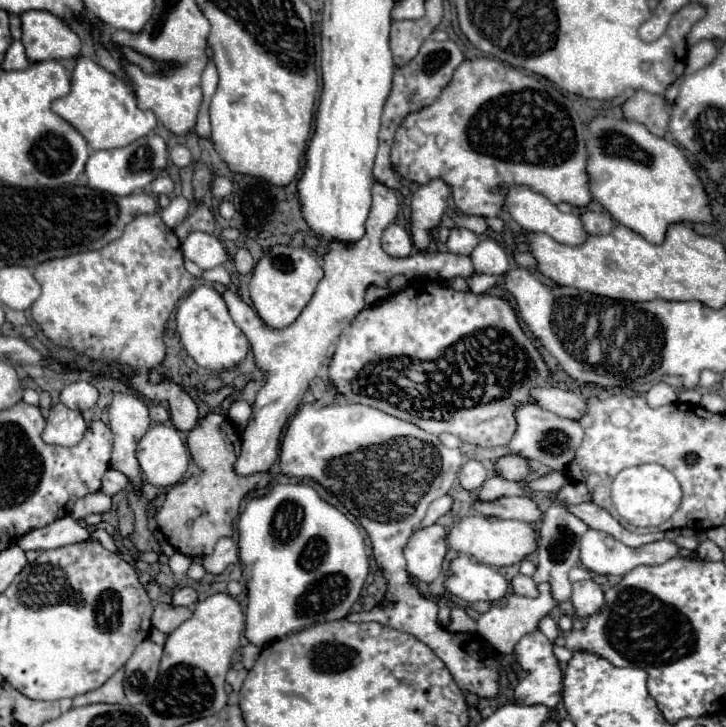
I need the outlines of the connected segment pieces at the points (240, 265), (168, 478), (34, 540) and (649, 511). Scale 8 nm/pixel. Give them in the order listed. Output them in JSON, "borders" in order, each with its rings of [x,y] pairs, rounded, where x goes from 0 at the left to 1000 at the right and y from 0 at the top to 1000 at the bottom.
{"borders":[[[[329,341],[321,358],[324,358],[324,369],[326,369],[329,377],[343,377],[348,371],[348,366],[351,366],[351,360],[348,360],[340,341]]],[[[211,583],[191,605],[186,627],[200,660],[213,669],[244,666],[260,638],[260,624],[247,594],[230,583]]],[[[90,710],[67,721],[65,726],[51,726],[48,732],[37,732],[37,737],[29,737],[23,748],[40,759],[40,757],[73,757],[92,748],[109,748],[125,743],[123,726],[109,721],[103,713]]],[[[883,638],[861,644],[847,655],[842,682],[853,710],[864,721],[888,726],[888,724],[908,724],[916,715],[921,715],[927,704],[935,699],[941,680],[933,657],[919,644],[913,644],[910,638]]]]}

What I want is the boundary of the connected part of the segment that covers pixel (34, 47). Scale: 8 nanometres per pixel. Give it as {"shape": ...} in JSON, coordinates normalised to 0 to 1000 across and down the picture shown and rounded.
{"shape":[[[59,14],[29,19],[32,63],[43,85],[103,80],[112,69],[109,50],[79,22]]]}

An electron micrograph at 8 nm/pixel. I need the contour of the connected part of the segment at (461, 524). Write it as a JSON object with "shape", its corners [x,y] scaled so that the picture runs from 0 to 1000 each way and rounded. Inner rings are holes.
{"shape":[[[640,710],[629,715],[618,735],[616,746],[624,757],[652,765],[654,770],[674,776],[674,779],[707,779],[718,773],[723,765],[740,757],[740,732],[718,715],[687,715],[687,713],[668,713],[668,710]]]}

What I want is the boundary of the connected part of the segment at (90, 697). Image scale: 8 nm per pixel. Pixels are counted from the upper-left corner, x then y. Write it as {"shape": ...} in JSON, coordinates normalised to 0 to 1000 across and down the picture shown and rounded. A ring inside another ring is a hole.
{"shape":[[[164,922],[139,946],[125,949],[125,952],[112,955],[112,957],[103,957],[101,960],[101,974],[120,971],[120,968],[134,968],[134,966],[167,968],[169,963],[172,963],[172,957],[169,957],[169,922]]]}

